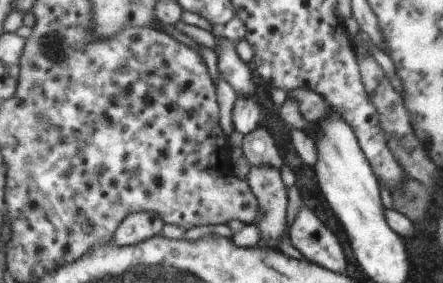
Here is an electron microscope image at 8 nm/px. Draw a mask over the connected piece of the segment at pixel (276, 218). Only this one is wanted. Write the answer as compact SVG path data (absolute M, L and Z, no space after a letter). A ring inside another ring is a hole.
M254 166L245 180L258 198L262 212L255 222L256 228L260 230L262 243L268 246L268 240L278 242L289 230L286 220L288 194L280 180L280 169L274 166Z

